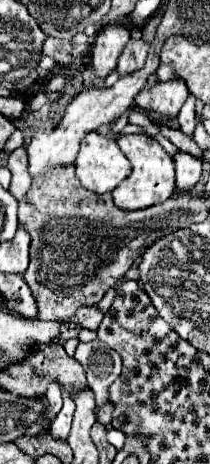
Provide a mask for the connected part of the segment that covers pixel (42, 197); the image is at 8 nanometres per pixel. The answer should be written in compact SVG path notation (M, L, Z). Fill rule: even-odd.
M64 168L60 172L54 172L52 176L46 176L46 178L36 178L32 182L32 188L28 190L26 198L20 202L18 220L32 234L30 266L22 274L22 278L32 288L32 296L36 298L38 320L70 320L78 306L98 304L102 300L102 296L106 294L106 290L112 288L130 270L130 266L136 262L136 258L148 246L152 246L158 238L186 226L182 222L182 216L180 216L180 204L182 202L184 202L184 198L176 196L176 198L166 200L164 204L154 204L152 208L128 212L128 210L116 208L116 204L112 202L110 192L106 192L104 196L96 196L94 192L84 190L78 184L72 168ZM56 220L60 220L60 222L70 222L72 220L72 224L78 224L80 238L70 238L72 230L66 234L66 238L64 236L60 236L60 238L44 238L44 234L52 228L50 224L56 222Z

